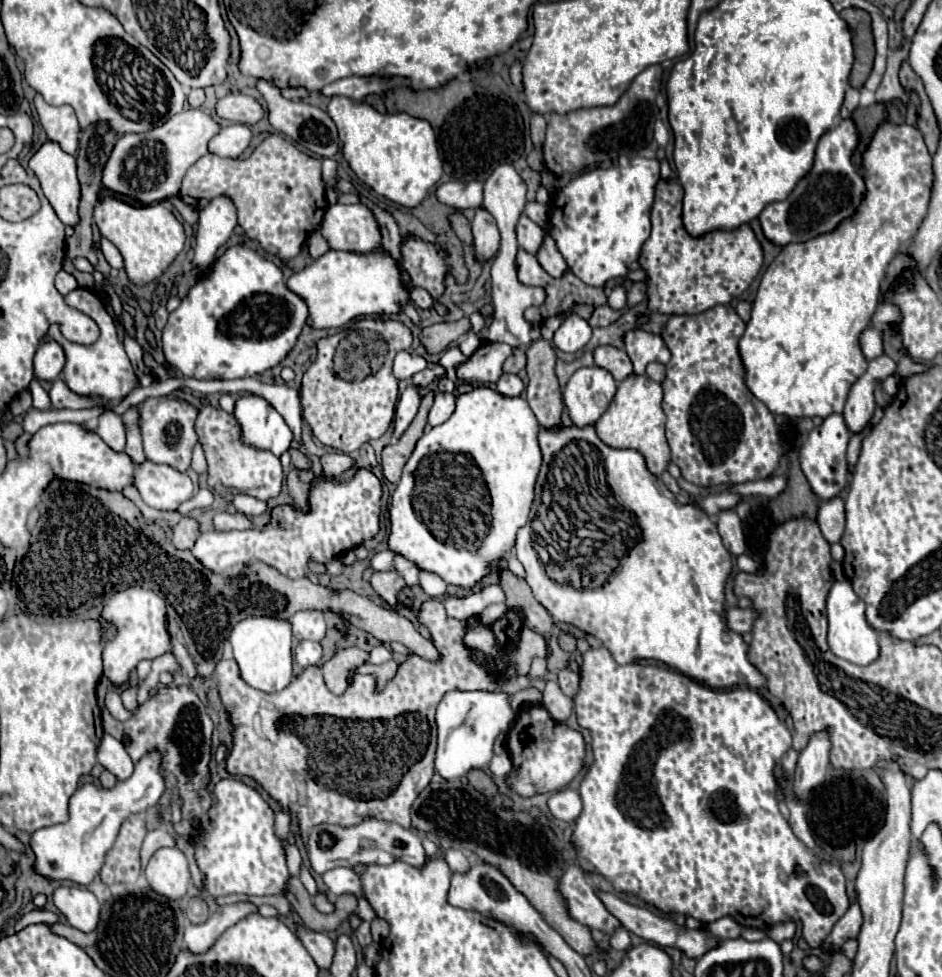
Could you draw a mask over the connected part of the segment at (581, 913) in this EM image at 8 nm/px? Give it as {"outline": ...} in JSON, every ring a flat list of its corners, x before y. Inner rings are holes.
{"outline":[[563,869,563,875,557,881,557,889,565,901,569,917,573,917,577,923,609,935,621,925,599,901,593,887,585,883,581,869]]}

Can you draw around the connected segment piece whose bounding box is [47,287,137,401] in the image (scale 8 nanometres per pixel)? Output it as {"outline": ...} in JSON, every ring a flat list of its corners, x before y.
{"outline":[[77,287,77,289,73,289,73,293,69,293,65,297,65,303,69,307,89,315,101,329,101,335,99,335,99,339,93,345,79,345,79,343,73,343,73,341,65,339,57,325,49,327,47,335,51,339,55,339,63,347,63,351,65,351,65,359,67,361,65,361,63,377,65,377,65,383,69,385,69,389,73,389,77,395,99,395,99,397,103,397,107,401,121,399,127,393,131,393,137,387,137,379,135,379,131,361,129,361,129,357,127,357,127,353,123,349,123,343,117,337,115,319,107,313,101,297,95,291,91,291,91,289]]}

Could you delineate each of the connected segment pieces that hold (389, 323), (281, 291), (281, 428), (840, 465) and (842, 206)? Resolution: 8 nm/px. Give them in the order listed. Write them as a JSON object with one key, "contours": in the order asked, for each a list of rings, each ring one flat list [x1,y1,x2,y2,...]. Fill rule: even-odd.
{"contours":[[[379,317,377,319,377,331,387,339,389,343,389,355,383,363,383,367,369,375,363,381,343,381,331,373,333,365,333,353,337,349,337,343,343,339,343,333,335,333,331,337,325,337,317,343,317,359,311,363,311,367,303,375,301,383,301,407,303,407,303,419,311,427,311,433,327,447,333,447,343,453,357,451,363,443,379,439,391,425,395,415,395,403,397,403,397,379,393,377,393,357,399,351,405,351,411,347,413,335,411,331,393,319]],[[231,245,227,247,227,251,215,259,215,263,199,277,199,281,189,289,189,293,181,299,181,305,169,313,169,321,167,325,163,327,163,351,165,351,165,357,167,361,185,377,195,377,195,379,241,379,241,377,257,377,257,375,263,375,265,371,277,367,285,357,287,353,293,349,293,345,297,343,297,337,303,329,307,321,307,305,301,297,297,297,287,285,285,285,285,279,283,279,283,271,281,267,277,267,273,261,261,257,255,249,251,247,245,247,245,245]],[[243,395,235,399,235,421,241,427,241,441,273,455,283,455,293,441,293,433,285,419,275,411,271,403,257,395]],[[831,413,829,417,823,419,823,423,819,427,815,427,805,445,801,447,799,453,799,465,801,471,805,473,811,491,821,499,821,501,829,501,833,497,839,497,847,491,849,481,851,481,851,473,847,469,847,459,845,459,845,451,847,451,847,443,851,439,851,431,845,425,845,419,841,413]],[[851,119,839,121,831,129,831,133,825,133,819,139,811,171,797,183,797,187,785,201,769,203,759,215,763,233,769,241,777,245,803,243,821,233,833,231,839,225,839,221,853,215,865,193,865,183,851,163,851,151,857,147,857,143,859,135]]]}

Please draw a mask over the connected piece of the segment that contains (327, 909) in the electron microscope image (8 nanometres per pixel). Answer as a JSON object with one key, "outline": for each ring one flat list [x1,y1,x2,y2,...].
{"outline":[[317,891,317,895,313,897,313,903,315,903,315,909,321,911,321,913,333,913,335,911,335,905,329,901,329,897,321,891]]}

